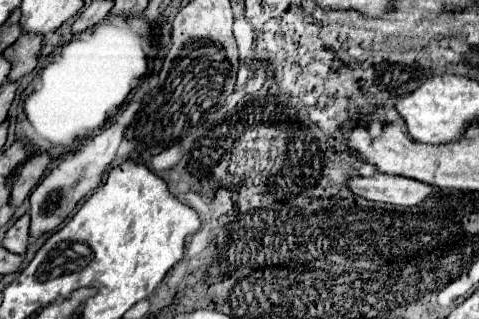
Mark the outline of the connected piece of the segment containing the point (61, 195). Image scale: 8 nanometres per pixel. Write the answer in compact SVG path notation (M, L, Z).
M117 124L111 128L105 128L101 134L93 136L87 144L83 144L71 158L63 160L57 168L53 168L49 176L43 178L43 182L31 194L31 210L29 210L31 238L39 238L47 232L57 230L63 224L63 220L75 210L77 202L101 184L105 168L115 158L115 152L123 140L123 132L125 132L125 126L117 126Z

